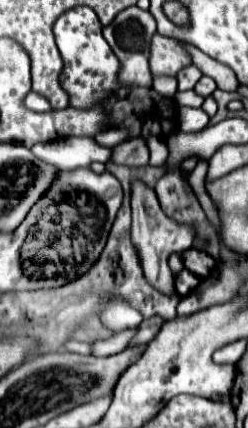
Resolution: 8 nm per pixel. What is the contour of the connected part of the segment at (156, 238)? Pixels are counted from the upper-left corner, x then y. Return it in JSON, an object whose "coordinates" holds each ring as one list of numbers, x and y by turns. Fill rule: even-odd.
{"coordinates":[[142,180,132,182,132,238,134,246,138,246,138,254,142,254,142,268,146,270,146,278,158,286,158,290,172,294,174,290,174,278,168,268,168,258,174,252,186,252,192,248,196,230,194,226,180,224,164,214,164,210,158,204,158,198,152,188,148,188]]}

